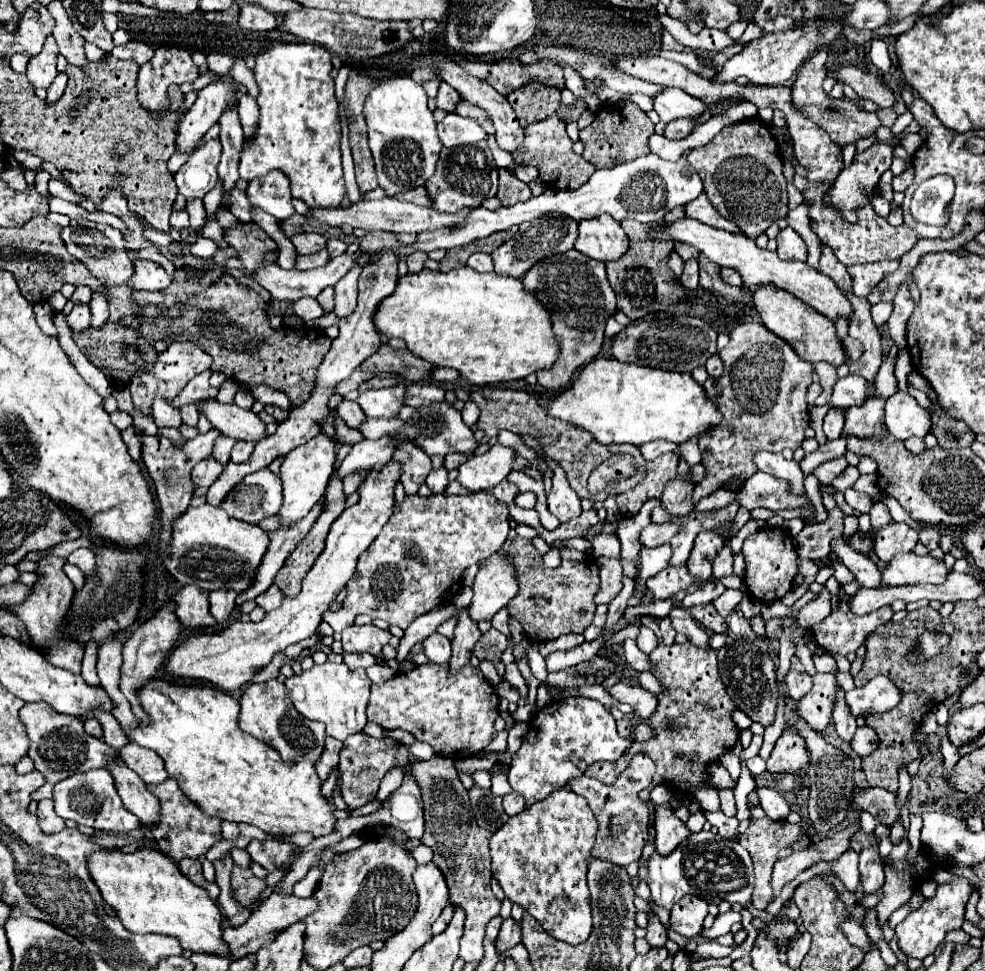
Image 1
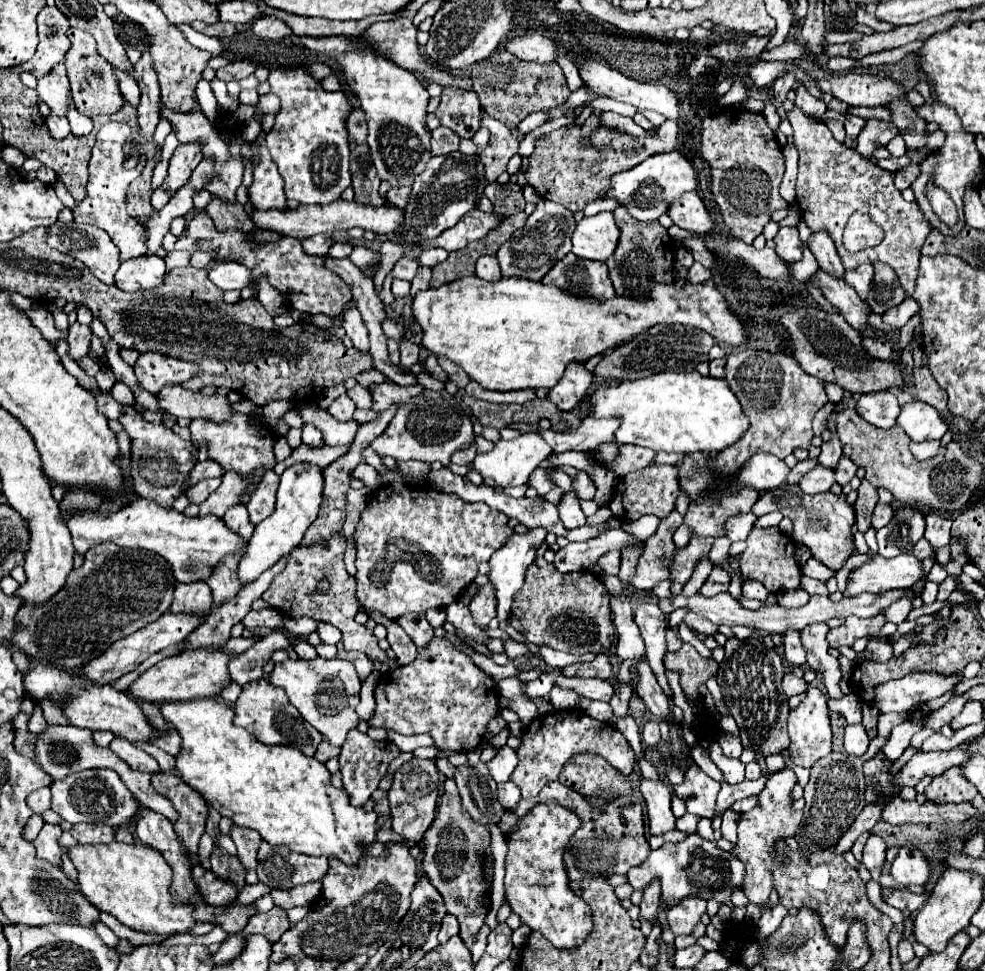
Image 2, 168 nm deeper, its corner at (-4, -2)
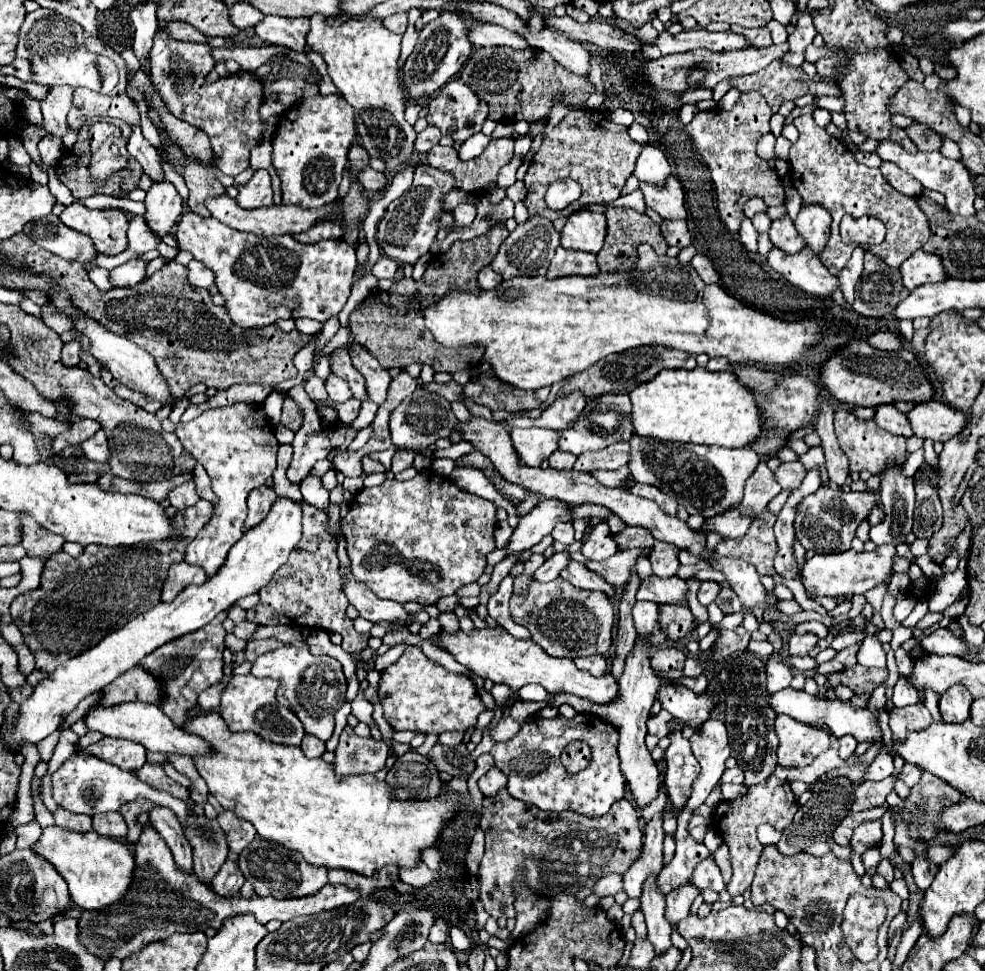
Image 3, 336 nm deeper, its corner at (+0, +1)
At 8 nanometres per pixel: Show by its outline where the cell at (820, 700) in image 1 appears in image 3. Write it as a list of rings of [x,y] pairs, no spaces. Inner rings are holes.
[[[777,715],[775,733],[779,737],[779,765],[783,767],[807,767],[831,747],[827,729],[801,723],[789,715]]]

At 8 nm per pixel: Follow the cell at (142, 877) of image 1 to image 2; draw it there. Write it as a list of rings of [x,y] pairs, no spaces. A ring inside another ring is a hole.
[[[109,842],[109,844],[77,844],[67,850],[73,866],[79,872],[79,888],[83,896],[95,908],[101,912],[111,914],[117,918],[121,924],[137,930],[137,932],[147,932],[147,934],[175,934],[175,932],[185,932],[193,928],[193,918],[191,918],[191,906],[189,904],[173,904],[169,886],[171,886],[171,868],[165,864],[163,856],[147,848],[143,844],[121,844],[121,842]]]

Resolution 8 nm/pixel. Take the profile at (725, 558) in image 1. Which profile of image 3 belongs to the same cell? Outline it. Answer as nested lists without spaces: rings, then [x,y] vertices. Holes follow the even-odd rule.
[[[703,581],[699,585],[697,599],[699,599],[701,605],[709,605],[709,603],[713,603],[719,597],[719,591],[721,591],[721,585],[719,583],[715,583],[715,581]]]

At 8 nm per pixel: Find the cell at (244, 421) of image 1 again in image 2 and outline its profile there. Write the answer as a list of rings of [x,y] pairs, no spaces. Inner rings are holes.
[[[169,384],[155,398],[159,402],[159,410],[175,418],[227,420],[233,412],[227,396],[205,396],[201,392],[189,392],[179,384]]]

